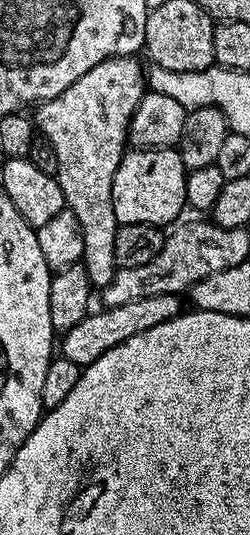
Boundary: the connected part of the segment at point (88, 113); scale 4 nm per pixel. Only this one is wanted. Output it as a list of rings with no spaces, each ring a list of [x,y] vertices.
[[[113,56],[109,60],[99,62],[99,66],[91,66],[79,82],[71,82],[63,94],[50,100],[43,100],[36,105],[35,128],[51,146],[55,146],[55,158],[59,158],[57,181],[63,190],[65,207],[79,218],[79,226],[83,230],[83,254],[81,263],[87,270],[87,278],[91,278],[94,289],[100,290],[111,282],[117,273],[115,262],[115,234],[118,222],[115,218],[115,206],[111,198],[111,186],[115,182],[115,170],[119,170],[119,162],[127,151],[129,123],[147,91],[147,76],[141,72],[141,64],[133,56]]]

